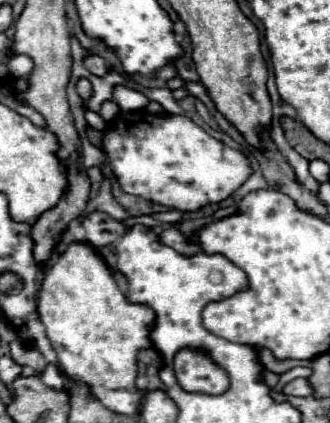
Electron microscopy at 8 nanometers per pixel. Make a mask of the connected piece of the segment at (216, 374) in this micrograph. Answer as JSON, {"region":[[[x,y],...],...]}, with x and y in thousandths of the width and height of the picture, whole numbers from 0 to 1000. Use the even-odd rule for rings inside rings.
{"region":[[[548,825],[527,844],[527,877],[545,915],[576,929],[667,934],[691,920],[691,887],[624,835]]]}

